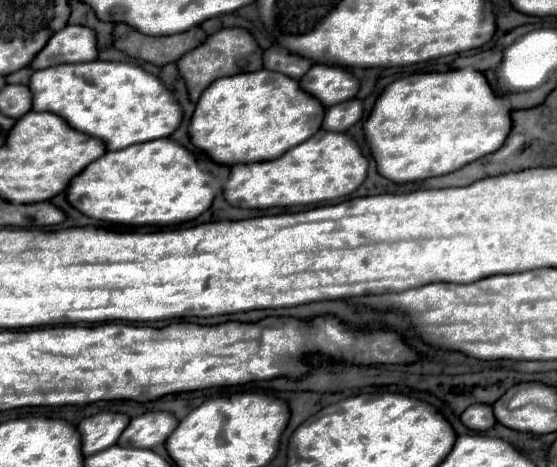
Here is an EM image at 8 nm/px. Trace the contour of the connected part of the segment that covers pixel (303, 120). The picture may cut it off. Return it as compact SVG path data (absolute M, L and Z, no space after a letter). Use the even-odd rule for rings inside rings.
M261 69L213 81L195 105L189 123L189 139L219 165L231 167L235 163L269 161L313 137L319 131L323 113L323 105L311 101L307 93L299 93L295 81L283 77L283 73Z

